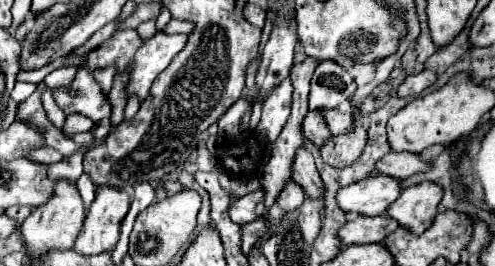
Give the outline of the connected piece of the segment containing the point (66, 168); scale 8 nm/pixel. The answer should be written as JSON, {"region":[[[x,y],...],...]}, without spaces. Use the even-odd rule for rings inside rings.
{"region":[[[74,153],[70,157],[64,157],[64,161],[50,165],[50,175],[52,177],[70,175],[70,179],[78,181],[78,177],[82,175],[82,153]]]}

